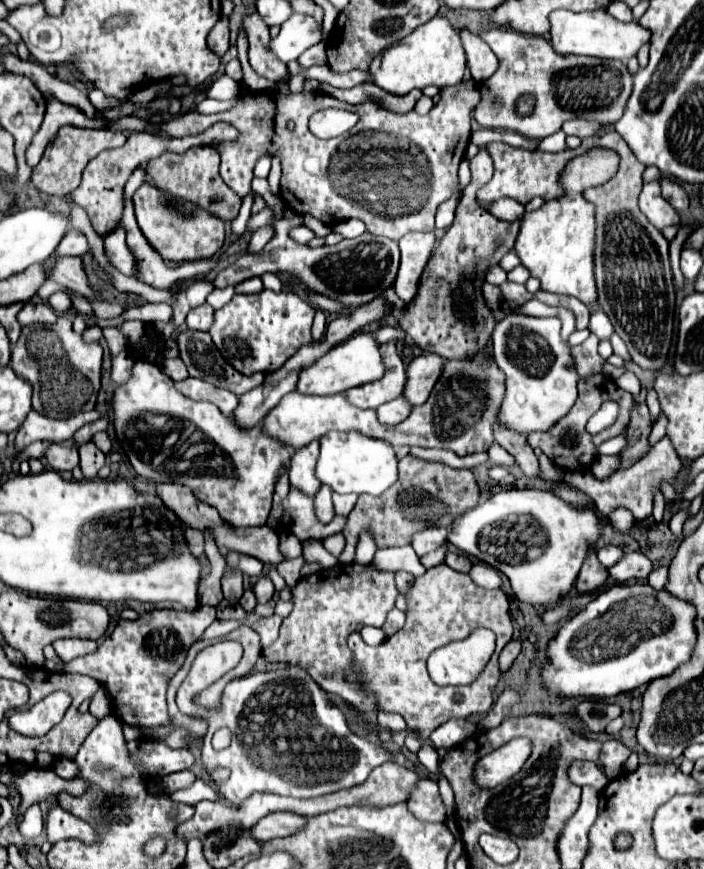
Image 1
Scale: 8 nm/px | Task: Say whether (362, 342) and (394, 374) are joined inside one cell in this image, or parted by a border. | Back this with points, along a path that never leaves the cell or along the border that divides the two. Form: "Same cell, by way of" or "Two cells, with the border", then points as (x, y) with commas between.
Two cells, with the border (343, 394), (347, 389), (364, 385), (369, 381), (375, 381), (375, 379), (380, 379), (385, 374), (378, 344)

